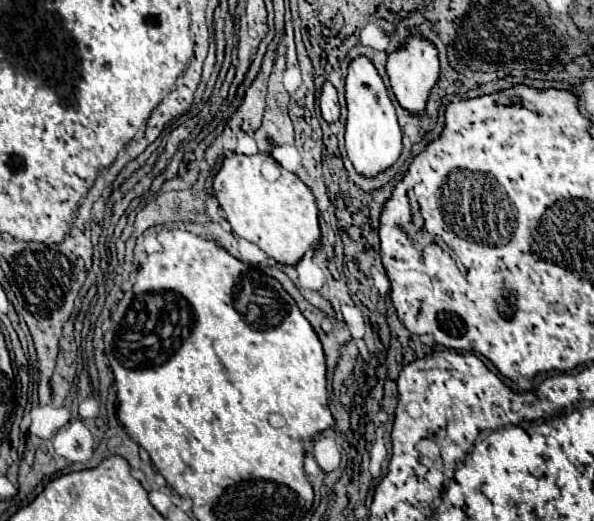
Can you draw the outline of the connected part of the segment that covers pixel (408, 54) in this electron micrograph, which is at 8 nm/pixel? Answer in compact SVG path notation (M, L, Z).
M408 34L406 42L388 56L386 72L388 72L392 90L394 90L394 94L398 98L398 102L400 102L400 106L406 108L406 110L410 110L410 112L414 112L414 114L420 114L424 110L428 92L432 90L432 86L436 84L438 74L440 74L438 50L422 34Z

